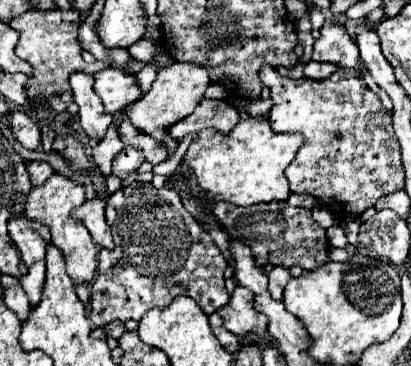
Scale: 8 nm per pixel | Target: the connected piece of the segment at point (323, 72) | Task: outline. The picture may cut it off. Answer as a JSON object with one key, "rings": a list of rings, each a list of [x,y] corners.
{"rings":[[[307,62],[305,66],[305,78],[311,80],[325,80],[327,76],[331,76],[337,68],[333,64],[319,64],[319,62]]]}

